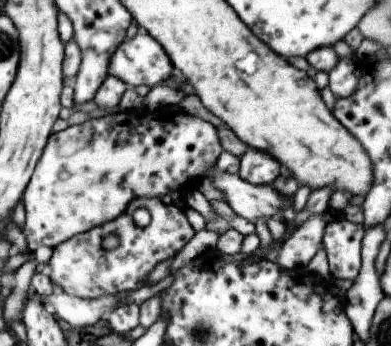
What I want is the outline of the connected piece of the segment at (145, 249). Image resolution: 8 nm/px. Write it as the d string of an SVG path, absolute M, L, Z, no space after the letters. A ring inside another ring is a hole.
M133 198L129 202L125 212L119 214L112 222L105 222L105 225L95 226L92 230L87 230L84 234L77 234L76 237L69 238L65 242L61 242L53 248L53 256L51 256L47 264L47 275L53 286L59 286L67 295L78 297L81 299L97 299L103 296L120 294L121 292L137 291L145 287L145 278L149 276L149 272L163 260L173 259L183 248L185 244L195 236L196 232L189 224L184 208L177 207L175 203L169 200L161 200L159 198ZM138 208L145 208L151 215L151 222L144 228L139 228L133 221L133 213ZM117 234L120 241L117 248L113 250L105 250L101 246L101 240L104 235Z

